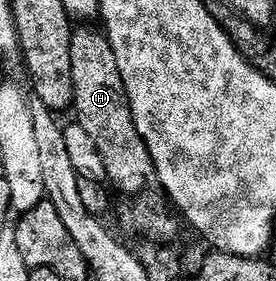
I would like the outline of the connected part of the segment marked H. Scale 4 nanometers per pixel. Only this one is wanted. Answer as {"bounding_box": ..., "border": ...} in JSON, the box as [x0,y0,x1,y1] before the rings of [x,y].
{"bounding_box":[70,25,157,196],"border":[[[96,25],[77,26],[70,41],[70,57],[74,73],[72,107],[76,111],[75,122],[86,129],[98,153],[102,153],[107,182],[117,192],[120,190],[121,196],[143,196],[148,183],[157,182],[156,166],[150,157],[150,149],[146,149],[146,141],[142,141],[142,133],[138,133],[138,125],[134,125],[130,97],[126,97],[126,85],[122,81],[122,73],[118,73],[118,57],[114,57],[107,34]]]}

